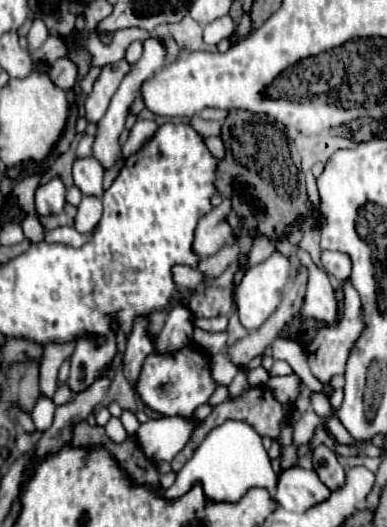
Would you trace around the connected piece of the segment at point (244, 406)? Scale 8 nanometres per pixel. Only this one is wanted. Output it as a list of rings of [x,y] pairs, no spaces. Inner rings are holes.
[[[250,387],[242,397],[238,399],[230,399],[230,401],[224,401],[220,405],[214,407],[214,411],[202,421],[202,425],[192,433],[192,439],[190,443],[174,457],[172,461],[172,469],[178,471],[184,467],[186,459],[190,459],[190,455],[194,455],[194,451],[198,449],[198,443],[202,443],[202,439],[208,435],[208,431],[212,431],[214,427],[218,427],[218,423],[224,423],[228,419],[234,419],[234,421],[244,421],[248,423],[250,427],[254,427],[254,431],[260,435],[260,437],[272,437],[272,439],[280,439],[282,443],[282,453],[284,453],[284,461],[282,461],[282,467],[290,467],[296,463],[296,447],[292,445],[292,427],[286,425],[286,413],[288,409],[284,405],[280,405],[278,401],[272,399],[270,395],[270,389],[268,387]]]

